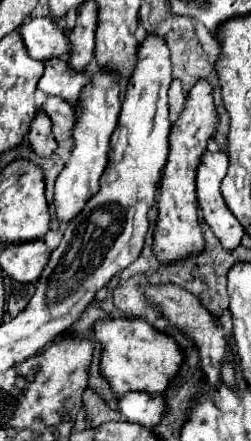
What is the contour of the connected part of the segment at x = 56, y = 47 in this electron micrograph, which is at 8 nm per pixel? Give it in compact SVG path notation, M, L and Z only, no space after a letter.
M32 18L18 28L28 54L34 60L48 60L52 56L66 58L70 46L64 30L52 18Z

